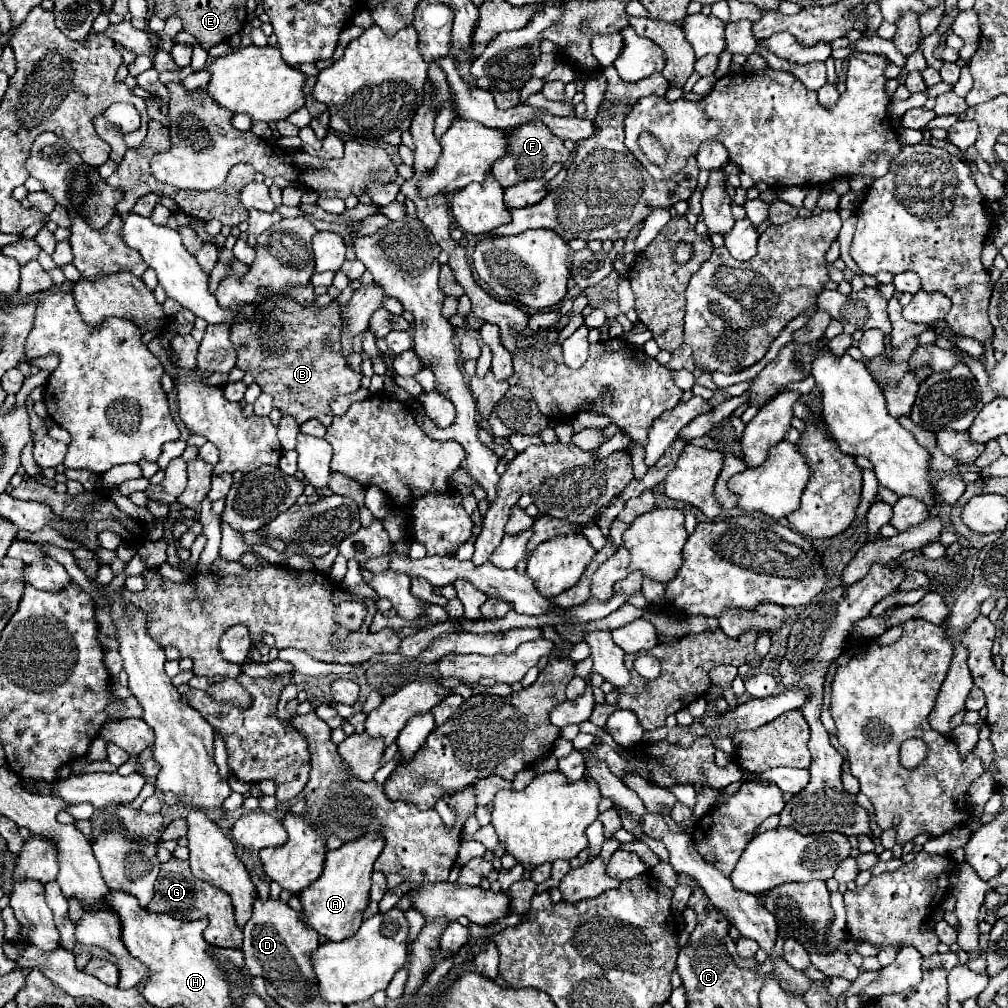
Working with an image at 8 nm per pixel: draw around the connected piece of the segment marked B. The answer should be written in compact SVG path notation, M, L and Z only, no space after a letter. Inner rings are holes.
M266 299L260 303L256 317L252 317L252 321L240 325L236 323L232 327L230 341L236 349L236 367L246 373L252 373L254 383L258 383L264 393L272 395L274 407L280 409L280 413L292 415L298 425L316 417L328 427L332 421L330 401L334 399L334 395L348 395L360 389L362 377L346 365L340 353L340 305L336 301L332 301L326 307L318 307L316 303L302 307L292 299ZM324 335L330 335L334 341L334 345L328 349L322 347Z

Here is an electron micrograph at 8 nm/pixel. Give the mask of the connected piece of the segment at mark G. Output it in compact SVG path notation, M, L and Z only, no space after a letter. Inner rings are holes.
M170 857L170 861L160 863L160 875L156 879L156 895L148 905L148 911L152 913L172 913L180 915L180 919L194 921L194 919L208 919L208 929L206 929L206 941L216 947L234 947L242 949L242 931L236 927L234 921L234 907L230 897L212 887L206 881L200 881L192 877L190 867L186 861L180 861L176 857Z

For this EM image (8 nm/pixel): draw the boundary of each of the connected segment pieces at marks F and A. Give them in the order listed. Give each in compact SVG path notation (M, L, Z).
M532 121L528 125L520 125L520 127L512 129L508 153L504 159L494 163L492 175L504 189L508 189L516 183L528 181L528 179L540 179L554 163L566 163L568 159L570 159L570 153L566 151L564 141L554 137L548 131L548 127L544 127L540 121Z
M364 835L362 839L344 843L336 851L326 853L324 871L322 875L304 891L300 891L300 903L302 913L300 921L310 925L314 931L318 931L328 941L340 941L352 937L362 923L362 913L368 907L368 893L370 893L370 877L372 877L372 865L382 853L384 841L378 835Z

